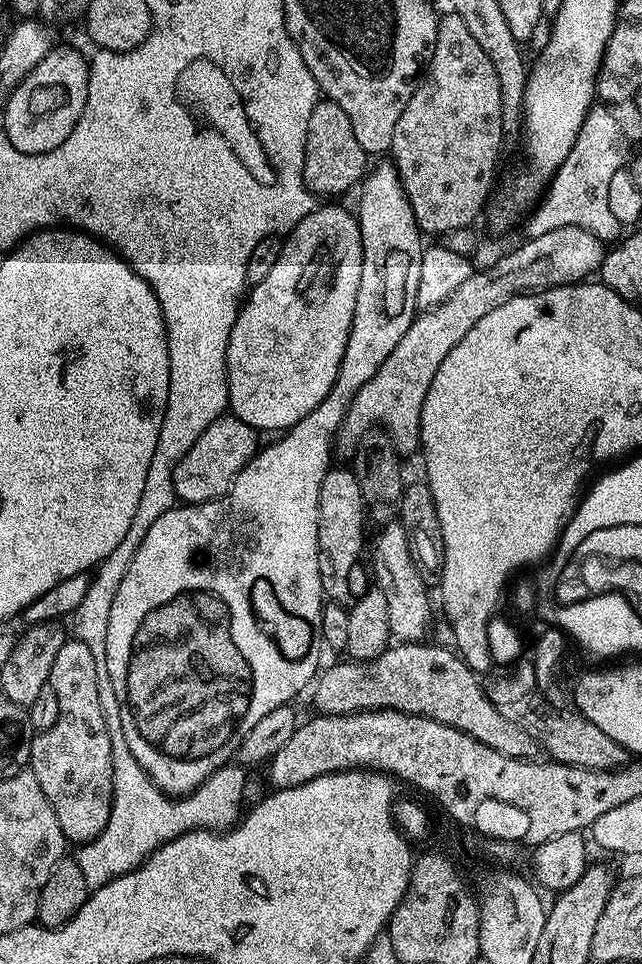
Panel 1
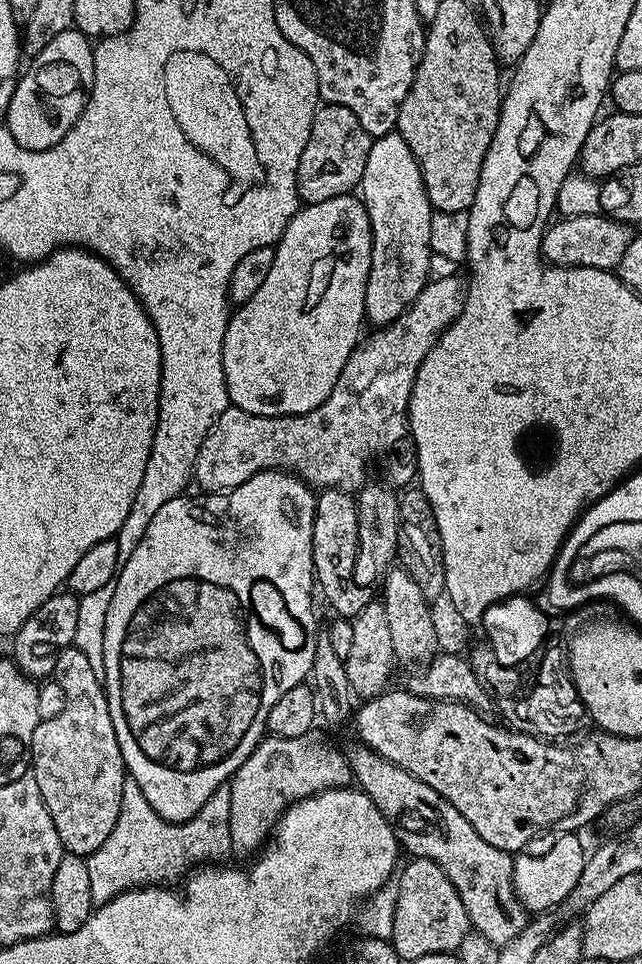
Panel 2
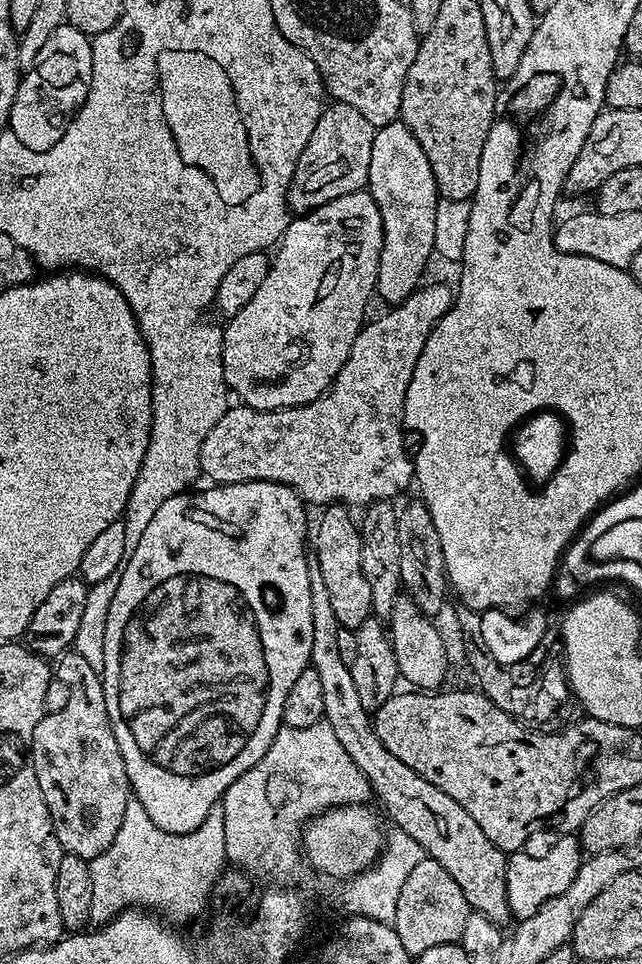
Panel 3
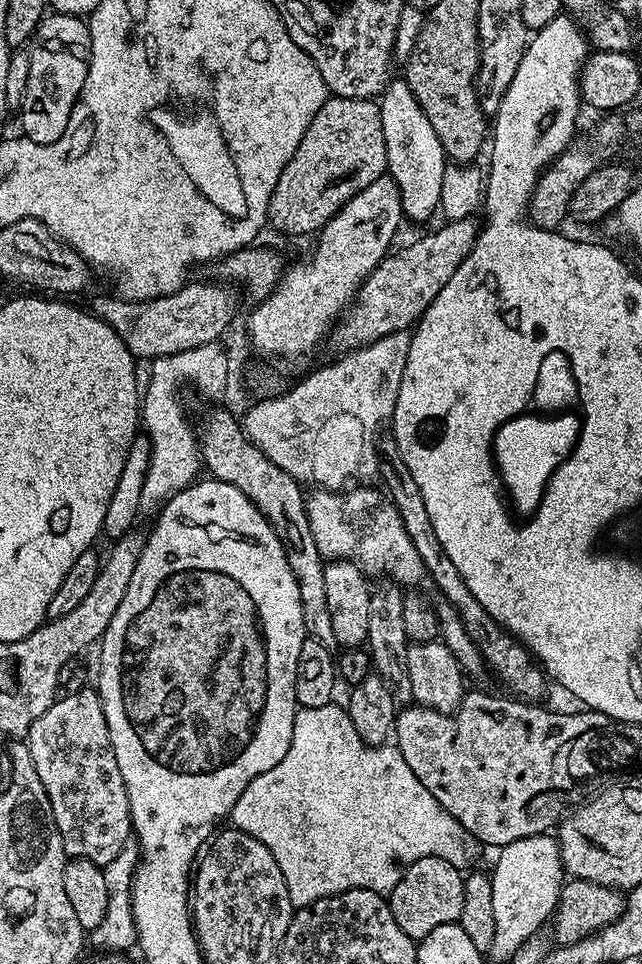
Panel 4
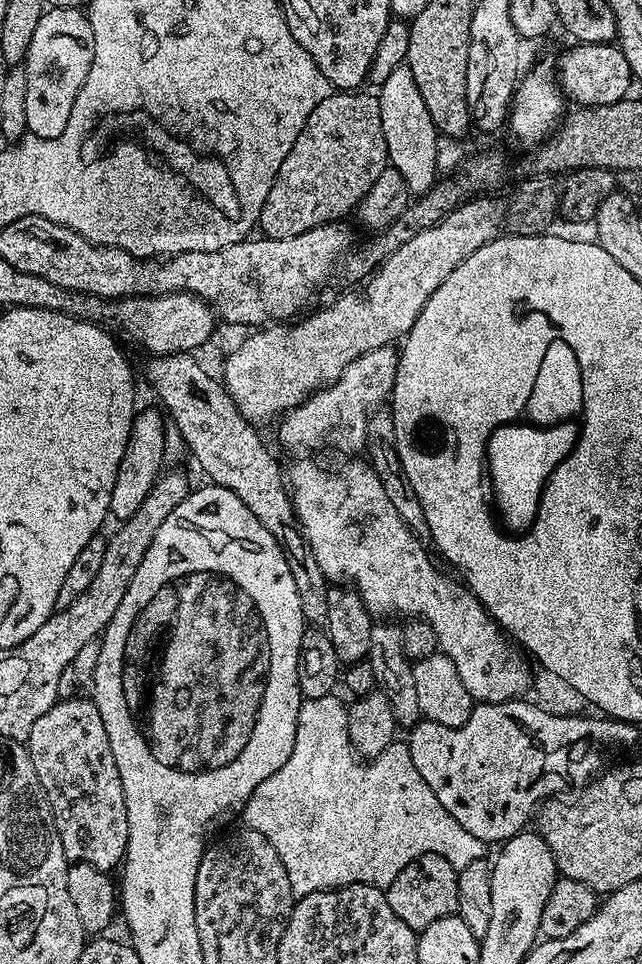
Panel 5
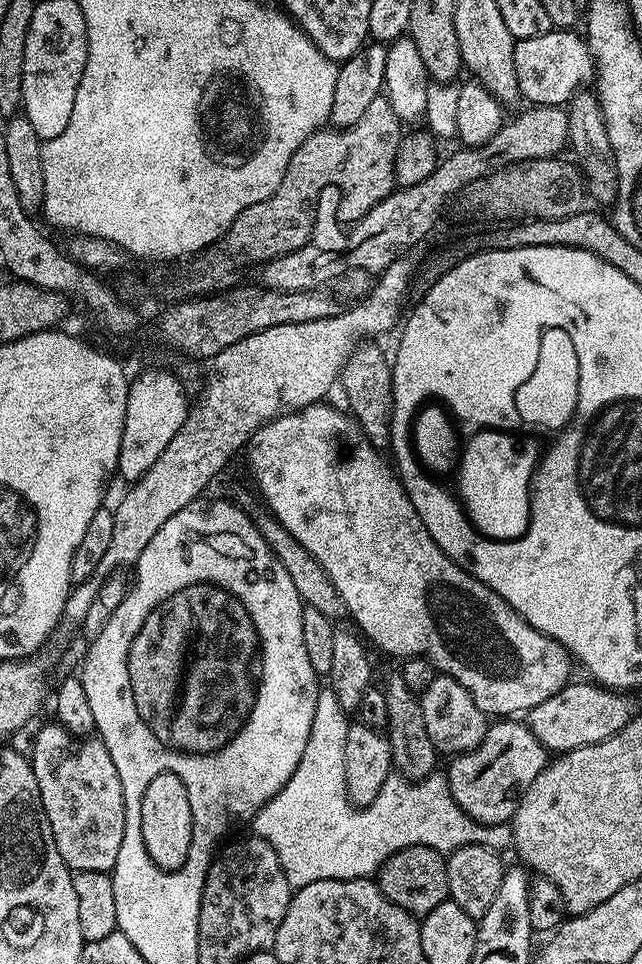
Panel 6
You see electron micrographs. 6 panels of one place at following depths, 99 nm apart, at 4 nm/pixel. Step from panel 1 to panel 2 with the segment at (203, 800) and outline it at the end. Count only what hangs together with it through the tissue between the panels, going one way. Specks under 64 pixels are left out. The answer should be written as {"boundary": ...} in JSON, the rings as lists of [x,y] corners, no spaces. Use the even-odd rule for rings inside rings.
{"boundary":[[[130,778],[125,779],[122,790],[122,810],[118,810],[118,822],[110,830],[110,838],[98,846],[86,858],[90,870],[90,894],[93,905],[113,900],[119,892],[131,892],[134,888],[160,886],[172,882],[186,868],[199,862],[220,862],[223,856],[233,855],[230,838],[230,790],[231,783],[218,786],[214,794],[190,819],[181,824],[162,818],[146,802],[146,792]]]}

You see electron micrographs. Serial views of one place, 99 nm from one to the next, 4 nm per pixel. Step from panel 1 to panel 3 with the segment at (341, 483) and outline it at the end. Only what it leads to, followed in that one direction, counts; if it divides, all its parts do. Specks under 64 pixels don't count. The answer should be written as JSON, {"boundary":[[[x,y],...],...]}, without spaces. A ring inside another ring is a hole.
{"boundary":[[[329,504],[323,509],[320,521],[316,524],[316,537],[311,537],[310,544],[314,549],[314,555],[318,560],[320,570],[322,570],[323,581],[326,582],[327,593],[330,594],[331,609],[341,629],[355,630],[362,626],[372,616],[372,599],[370,598],[370,582],[366,582],[366,574],[362,568],[362,550],[364,541],[361,529],[358,524],[352,521],[352,516],[347,507],[343,504]]]}

